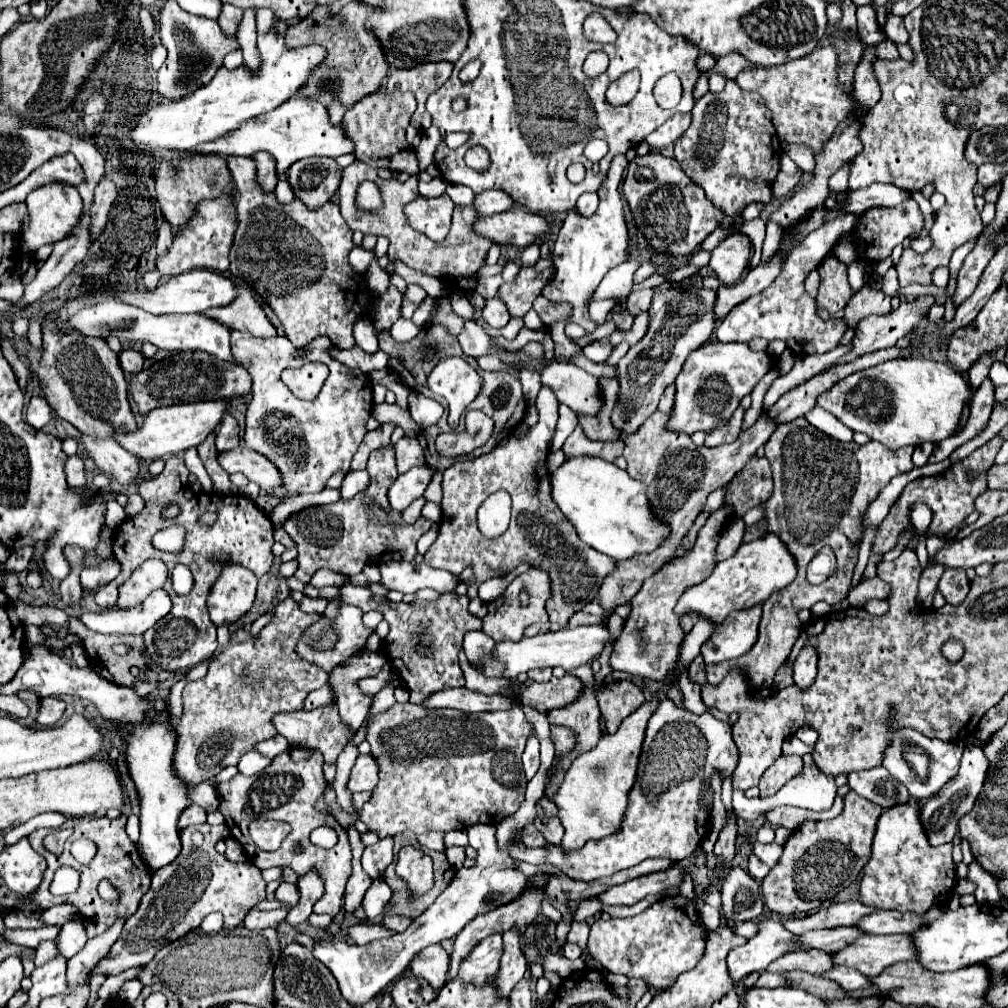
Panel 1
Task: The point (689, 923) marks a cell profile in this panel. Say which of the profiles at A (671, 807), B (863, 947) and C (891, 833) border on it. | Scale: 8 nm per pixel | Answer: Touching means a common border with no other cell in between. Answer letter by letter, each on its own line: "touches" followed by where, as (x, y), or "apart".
A: apart
B: apart
C: apart

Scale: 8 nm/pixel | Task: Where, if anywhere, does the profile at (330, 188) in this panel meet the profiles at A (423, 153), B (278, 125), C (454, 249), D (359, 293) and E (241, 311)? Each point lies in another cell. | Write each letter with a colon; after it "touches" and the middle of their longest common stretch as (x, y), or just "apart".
A: apart
B: touches (308, 158)
C: touches (339, 181)
D: touches (309, 207)
E: apart

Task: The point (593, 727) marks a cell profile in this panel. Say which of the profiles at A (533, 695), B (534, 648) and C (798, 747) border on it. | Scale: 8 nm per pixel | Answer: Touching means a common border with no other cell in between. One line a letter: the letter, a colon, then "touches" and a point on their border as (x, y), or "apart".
A: touches (576, 698)
B: touches (580, 666)
C: apart

